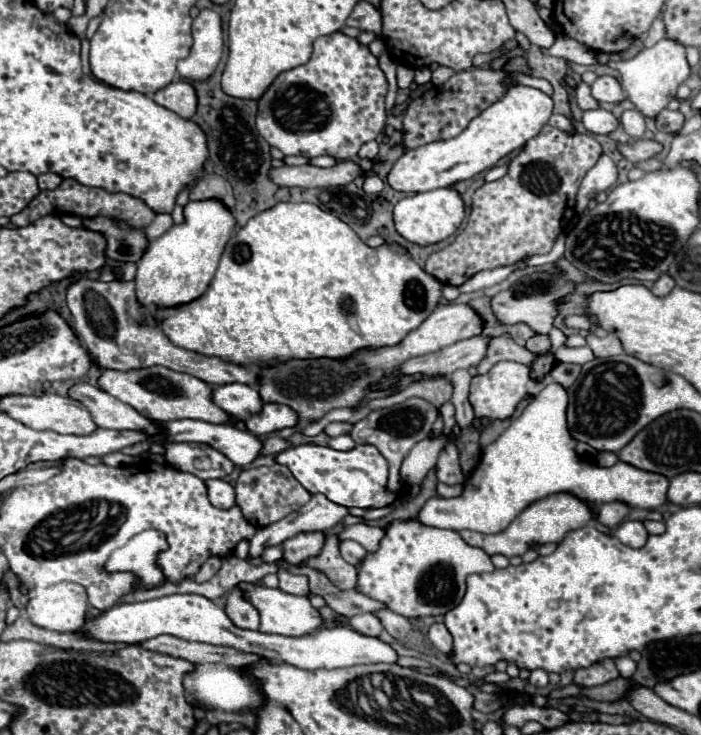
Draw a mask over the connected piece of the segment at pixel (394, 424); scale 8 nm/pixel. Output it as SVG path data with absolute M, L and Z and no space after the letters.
M409 398L401 404L401 408L377 410L377 412L371 412L367 418L359 420L357 424L353 424L351 438L355 440L355 444L371 444L385 456L385 460L389 464L389 478L387 478L387 490L389 492L399 492L401 490L399 464L403 462L403 456L407 456L407 452L419 440L423 440L423 436L427 436L427 432L431 432L437 416L439 416L439 412L433 404L429 404L421 398Z

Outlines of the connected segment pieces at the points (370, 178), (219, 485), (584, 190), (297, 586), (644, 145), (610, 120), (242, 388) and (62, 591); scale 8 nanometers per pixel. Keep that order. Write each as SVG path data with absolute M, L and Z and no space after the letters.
M368 175L365 177L363 190L368 194L377 194L381 192L385 184L377 175Z
M205 480L209 500L217 508L231 508L235 504L235 490L225 480Z
M601 156L601 160L585 174L585 178L581 180L581 188L577 192L577 206L575 210L579 214L583 214L583 210L587 208L589 200L603 190L609 190L613 184L617 182L617 166L613 164L613 160L609 156Z
M279 570L277 576L279 576L279 588L281 590L285 590L289 594L299 594L299 596L307 596L309 594L305 576L295 576L295 574L289 574L285 570Z
M635 140L629 144L617 144L617 150L621 152L623 158L629 162L639 162L639 160L649 160L661 152L661 144L655 140Z
M603 108L587 110L583 114L581 122L587 128L587 132L591 132L591 134L609 134L619 126L617 118L609 110L603 110Z
M239 382L215 386L211 396L213 402L231 416L251 416L251 412L255 412L255 408L263 404L259 400L259 392L255 386L239 384Z
M63 582L63 584L55 584L49 586L47 590L39 592L37 596L33 596L27 602L27 616L33 624L45 628L45 630L57 630L57 632L75 632L85 624L85 612L89 608L87 602L87 592L83 586L79 584L71 584L71 582Z

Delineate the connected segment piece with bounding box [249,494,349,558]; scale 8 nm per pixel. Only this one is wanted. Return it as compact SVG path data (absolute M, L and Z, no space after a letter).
M313 494L311 500L303 508L291 512L289 516L285 516L283 520L275 522L275 524L257 528L257 534L249 542L251 544L249 556L259 558L267 546L277 546L283 540L287 540L299 532L329 530L329 528L337 526L347 514L349 514L347 506L335 504L323 494Z

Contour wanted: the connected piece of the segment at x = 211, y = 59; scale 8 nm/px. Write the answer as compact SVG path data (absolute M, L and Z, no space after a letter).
M201 10L193 22L193 46L187 58L177 62L183 80L207 80L223 56L221 18L215 10Z

